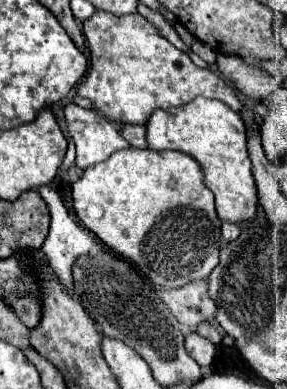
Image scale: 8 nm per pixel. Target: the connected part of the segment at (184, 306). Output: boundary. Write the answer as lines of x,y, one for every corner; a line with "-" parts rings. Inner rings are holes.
195,280
181,288
163,290
159,298
187,332
195,332
201,322
211,322
217,312
215,302
207,294
207,280

